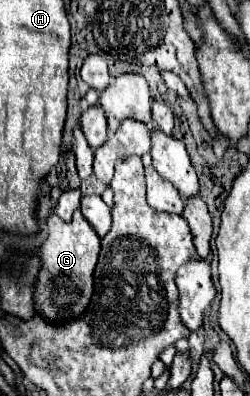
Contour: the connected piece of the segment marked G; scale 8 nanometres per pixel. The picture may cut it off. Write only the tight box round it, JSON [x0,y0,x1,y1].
[35,211,99,321]

